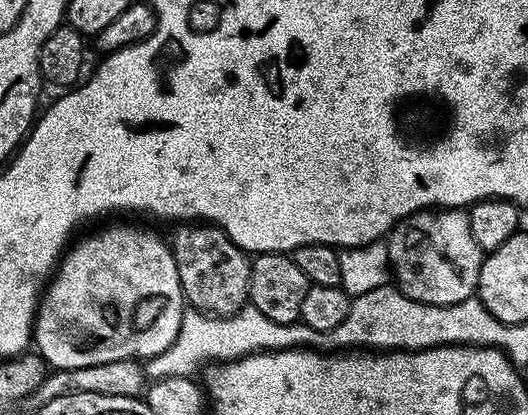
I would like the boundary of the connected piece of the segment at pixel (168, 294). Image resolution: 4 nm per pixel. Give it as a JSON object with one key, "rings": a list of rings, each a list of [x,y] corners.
{"rings":[[[108,225],[89,237],[77,240],[61,256],[59,265],[54,270],[54,276],[48,282],[36,311],[34,322],[34,349],[52,369],[73,369],[74,367],[94,367],[98,363],[114,363],[115,361],[131,361],[133,359],[147,359],[157,357],[178,335],[178,327],[182,323],[182,315],[186,312],[184,292],[178,279],[178,267],[174,263],[174,255],[169,242],[164,241],[156,233],[143,229],[140,225]]]}

